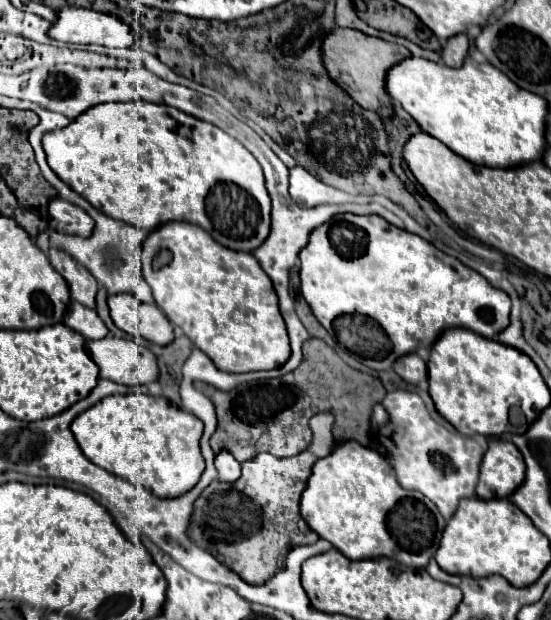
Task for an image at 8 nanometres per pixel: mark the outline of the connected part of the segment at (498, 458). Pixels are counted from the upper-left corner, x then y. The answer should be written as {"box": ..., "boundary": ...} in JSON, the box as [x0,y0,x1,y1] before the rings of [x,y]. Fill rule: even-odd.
{"box":[476,438,526,500],"boundary":[[[500,438],[488,440],[488,450],[480,464],[476,496],[480,500],[508,498],[526,478],[526,464],[520,450]]]}

